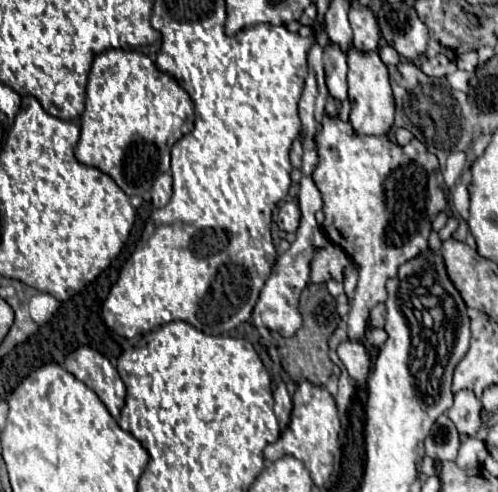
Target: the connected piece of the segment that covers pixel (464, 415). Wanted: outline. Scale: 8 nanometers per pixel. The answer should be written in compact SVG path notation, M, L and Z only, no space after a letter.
M469 389L457 391L455 403L447 415L455 421L461 435L475 435L481 427L481 401Z

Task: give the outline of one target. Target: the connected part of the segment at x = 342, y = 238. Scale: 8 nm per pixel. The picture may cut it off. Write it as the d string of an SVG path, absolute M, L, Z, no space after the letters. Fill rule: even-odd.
M329 97L325 105L325 115L321 121L321 129L315 135L317 147L317 167L311 173L313 183L321 191L323 197L323 213L325 223L323 231L327 233L329 241L339 245L355 263L359 271L359 281L355 287L355 295L351 301L349 313L349 337L363 339L367 329L369 309L377 303L387 301L387 279L397 277L397 269L421 255L427 249L427 237L431 233L431 221L447 209L447 199L441 189L441 173L439 163L433 153L427 153L425 145L411 139L407 145L391 143L387 135L357 135L349 121L341 121L339 117L339 103Z

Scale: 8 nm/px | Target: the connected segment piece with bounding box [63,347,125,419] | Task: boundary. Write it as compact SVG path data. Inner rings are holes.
M79 347L67 355L63 367L99 395L109 413L119 419L125 403L125 385L111 361L91 347Z

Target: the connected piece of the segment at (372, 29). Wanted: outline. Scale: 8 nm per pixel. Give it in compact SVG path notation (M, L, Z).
M361 7L349 9L349 21L353 27L353 43L357 49L363 51L371 51L377 49L379 43L379 25L377 19L373 15L373 11L369 7Z

